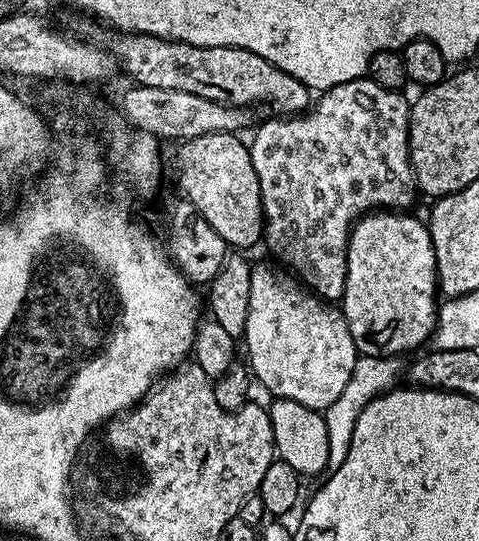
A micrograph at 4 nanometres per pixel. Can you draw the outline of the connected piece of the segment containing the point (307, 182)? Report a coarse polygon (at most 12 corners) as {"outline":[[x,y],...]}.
{"outline":[[368,76],[249,146],[263,246],[345,294],[349,234],[419,198],[411,102]]}

